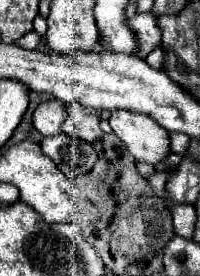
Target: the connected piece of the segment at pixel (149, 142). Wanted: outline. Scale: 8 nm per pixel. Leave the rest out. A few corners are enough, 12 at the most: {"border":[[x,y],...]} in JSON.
{"border":[[114,110],[110,126],[136,160],[170,156],[170,132],[156,120]]}

